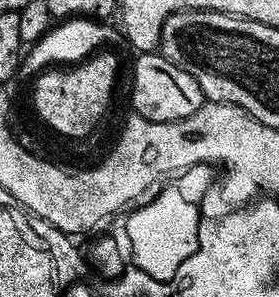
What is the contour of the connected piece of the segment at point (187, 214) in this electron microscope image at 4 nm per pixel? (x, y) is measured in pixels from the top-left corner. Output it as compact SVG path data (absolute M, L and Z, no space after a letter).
M164 192L146 210L140 209L132 213L128 232L136 263L140 263L143 269L149 270L156 277L169 277L178 261L184 260L186 254L194 249L194 209L177 192Z

